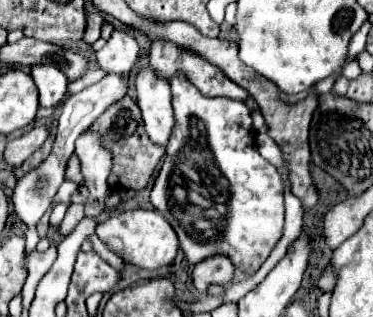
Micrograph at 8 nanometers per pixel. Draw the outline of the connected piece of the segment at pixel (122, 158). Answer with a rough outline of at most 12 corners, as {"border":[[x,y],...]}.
{"border":[[129,95],[89,129],[113,155],[115,193],[145,189],[165,149]]}

